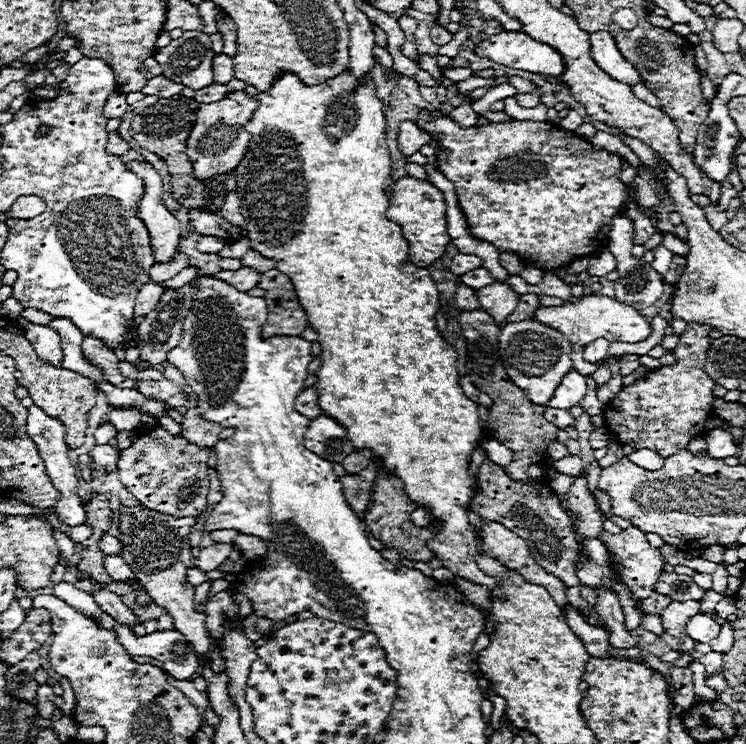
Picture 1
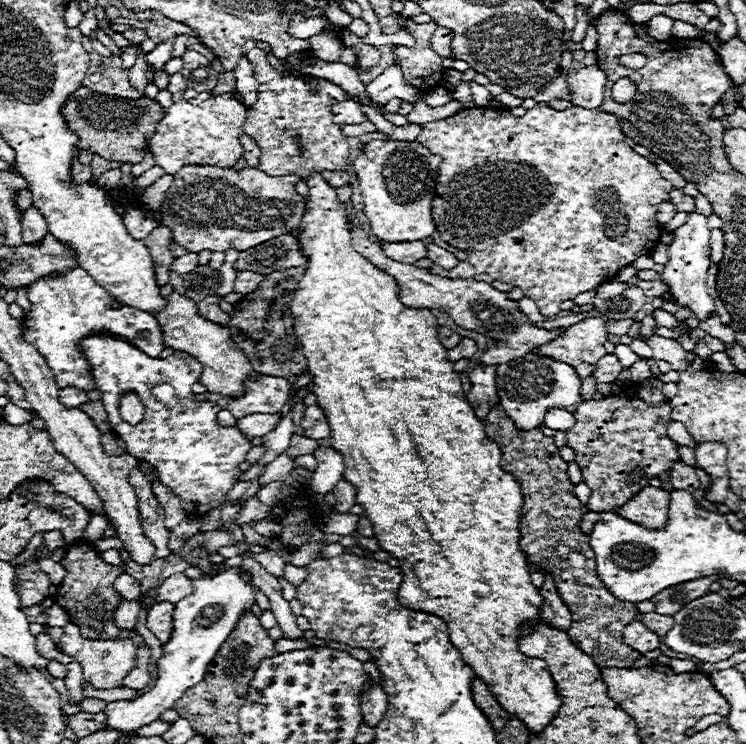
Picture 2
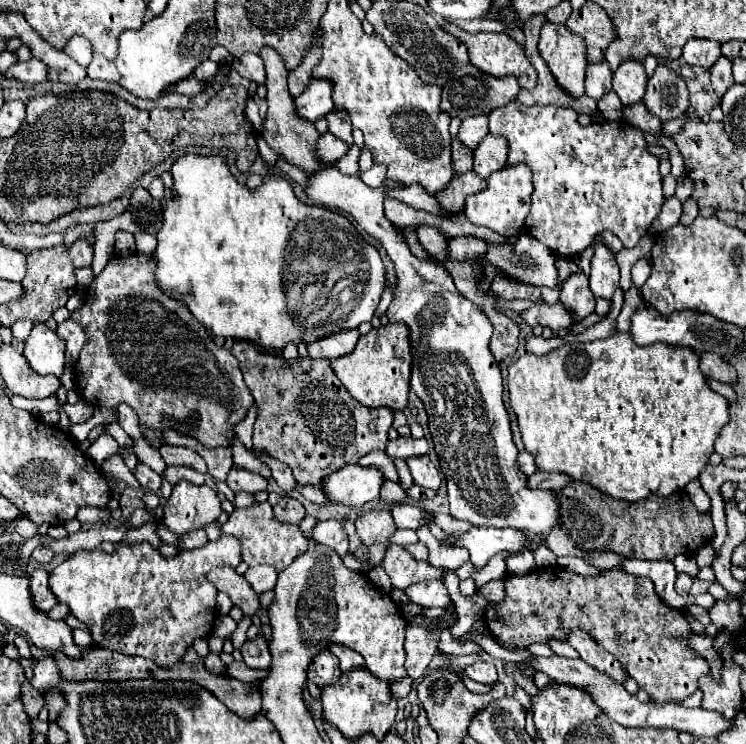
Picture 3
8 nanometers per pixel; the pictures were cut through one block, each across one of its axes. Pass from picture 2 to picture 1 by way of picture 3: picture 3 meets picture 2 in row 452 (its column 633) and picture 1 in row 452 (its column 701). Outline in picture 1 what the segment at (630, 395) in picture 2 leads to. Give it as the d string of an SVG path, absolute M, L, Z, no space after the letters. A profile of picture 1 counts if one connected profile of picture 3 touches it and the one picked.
M688 324L686 332L680 336L678 348L674 350L674 354L678 356L678 362L674 366L664 366L660 370L648 372L646 378L640 378L634 384L624 386L604 406L604 428L612 436L616 436L620 444L632 444L636 450L648 448L658 452L662 458L668 458L678 450L686 450L692 438L698 438L706 433L695 430L704 430L701 424L710 418L714 402L714 382L708 378L704 370L706 352L710 344L708 330L712 330L712 326Z

